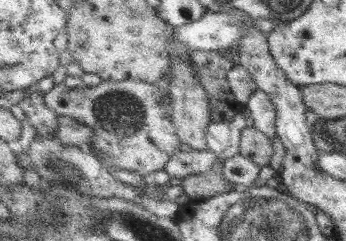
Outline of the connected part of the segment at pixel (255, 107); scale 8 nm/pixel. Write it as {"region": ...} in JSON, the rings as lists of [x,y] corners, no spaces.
{"region":[[[258,89],[248,101],[247,108],[251,113],[254,127],[272,140],[278,137],[277,108],[266,91]]]}

